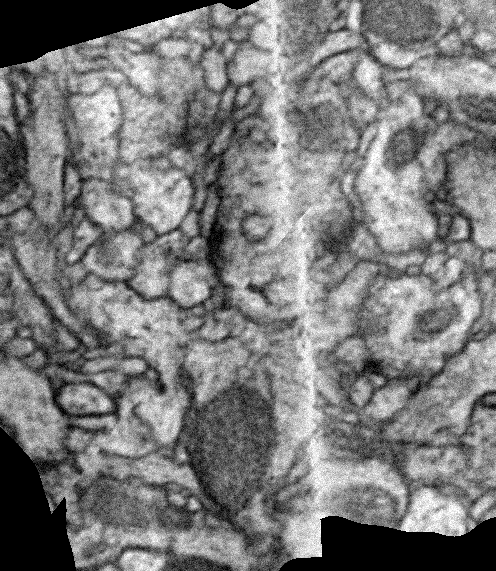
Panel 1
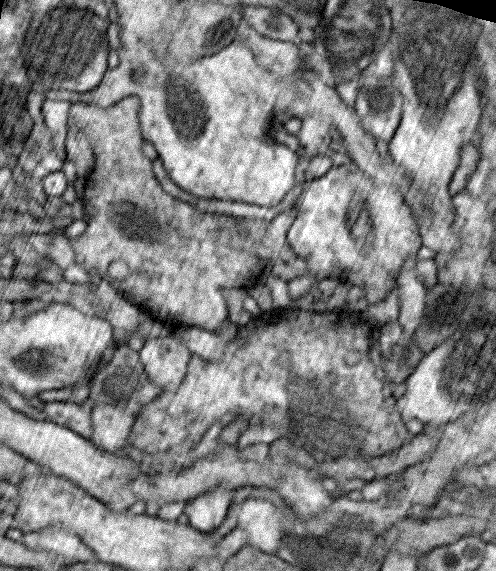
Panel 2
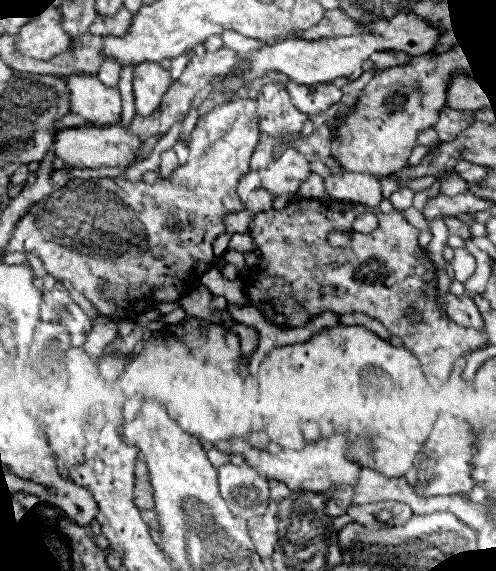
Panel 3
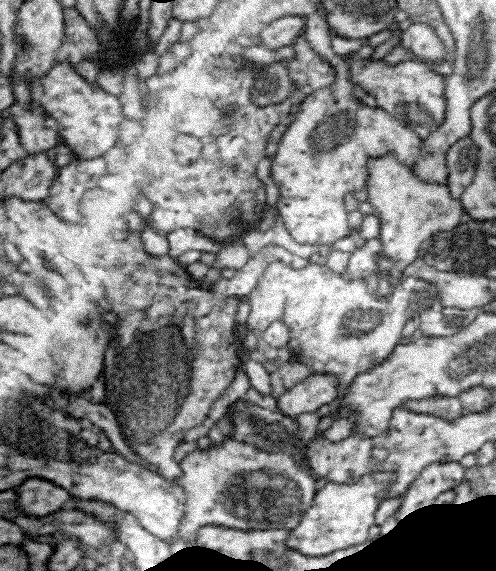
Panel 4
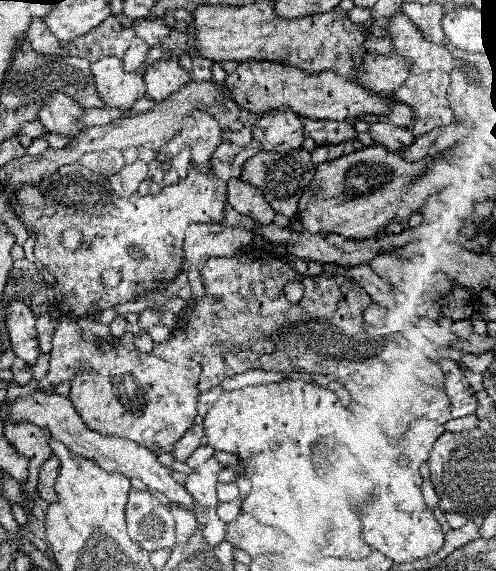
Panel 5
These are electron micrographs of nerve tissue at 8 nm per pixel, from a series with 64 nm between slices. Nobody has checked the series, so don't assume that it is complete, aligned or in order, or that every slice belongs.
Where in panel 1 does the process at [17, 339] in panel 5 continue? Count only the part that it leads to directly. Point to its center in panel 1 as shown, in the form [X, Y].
[385, 401]

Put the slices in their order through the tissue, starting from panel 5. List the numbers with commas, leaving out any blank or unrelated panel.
5, 2, 3, 4, 1

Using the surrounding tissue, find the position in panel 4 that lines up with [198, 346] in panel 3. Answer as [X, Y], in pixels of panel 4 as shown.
[308, 310]

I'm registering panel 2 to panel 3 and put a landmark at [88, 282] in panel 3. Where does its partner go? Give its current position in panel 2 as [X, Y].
[361, 366]

